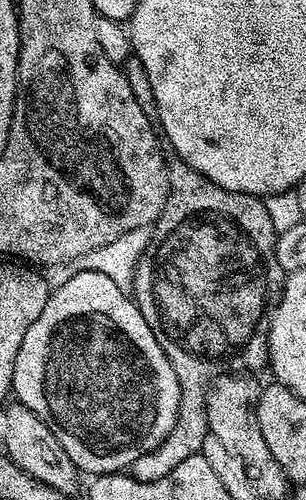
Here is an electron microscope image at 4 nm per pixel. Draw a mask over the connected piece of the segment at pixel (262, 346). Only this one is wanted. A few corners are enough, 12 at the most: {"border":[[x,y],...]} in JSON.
{"border":[[125,71],[169,181],[133,285],[179,383],[157,482],[201,452],[205,389],[268,367],[285,274],[263,200],[171,149]]}

